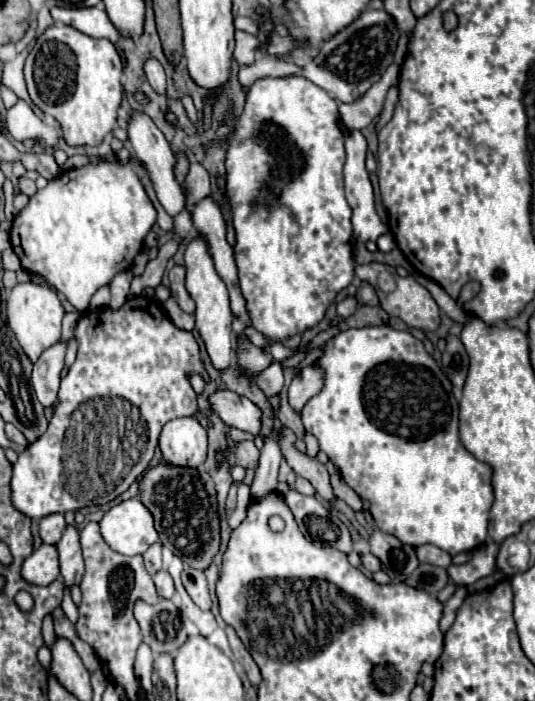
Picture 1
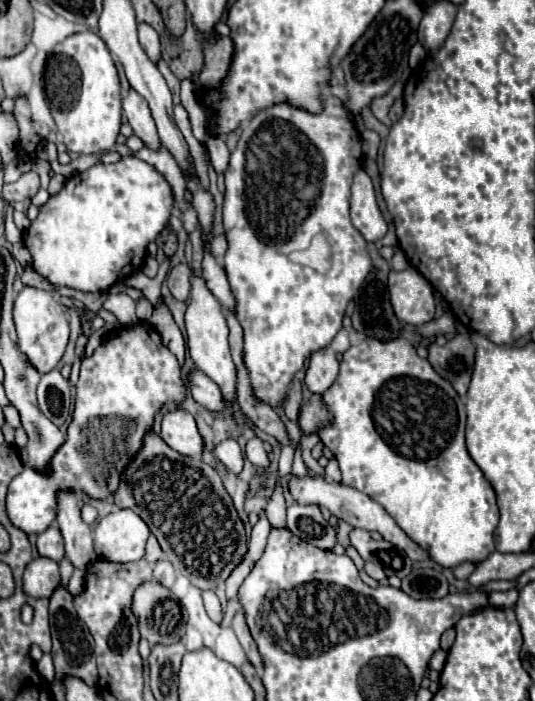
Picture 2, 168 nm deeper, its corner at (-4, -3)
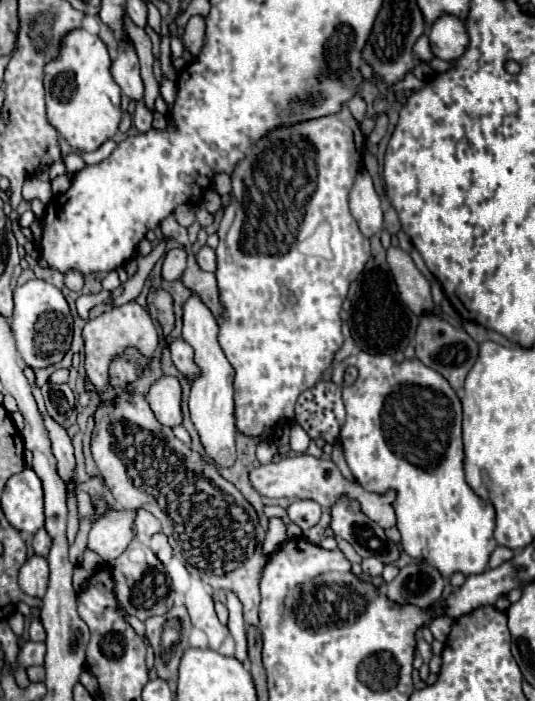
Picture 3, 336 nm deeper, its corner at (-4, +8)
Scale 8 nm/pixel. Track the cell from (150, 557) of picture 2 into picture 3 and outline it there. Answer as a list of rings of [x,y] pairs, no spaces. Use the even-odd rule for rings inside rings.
[[[138,510],[138,512],[136,512],[136,532],[138,532],[138,538],[140,538],[144,544],[148,544],[150,538],[160,532],[160,522],[158,522],[150,512]]]

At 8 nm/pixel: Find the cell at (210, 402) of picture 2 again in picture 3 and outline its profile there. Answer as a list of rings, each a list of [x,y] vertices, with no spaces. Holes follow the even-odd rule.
[[[174,340],[170,344],[170,350],[172,350],[172,362],[180,374],[184,374],[188,380],[200,376],[200,368],[194,362],[194,350],[190,344],[186,344],[184,340]]]

